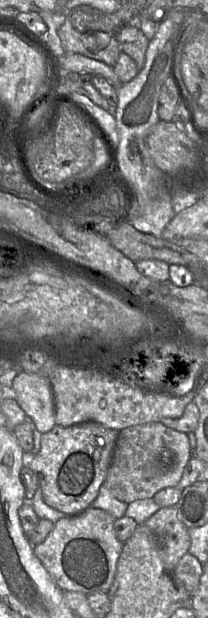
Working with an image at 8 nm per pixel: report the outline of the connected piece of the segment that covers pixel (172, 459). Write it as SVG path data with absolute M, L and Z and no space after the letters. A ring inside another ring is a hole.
M160 422L130 426L118 433L105 484L116 499L127 504L153 498L158 491L178 485L192 453L187 433Z

